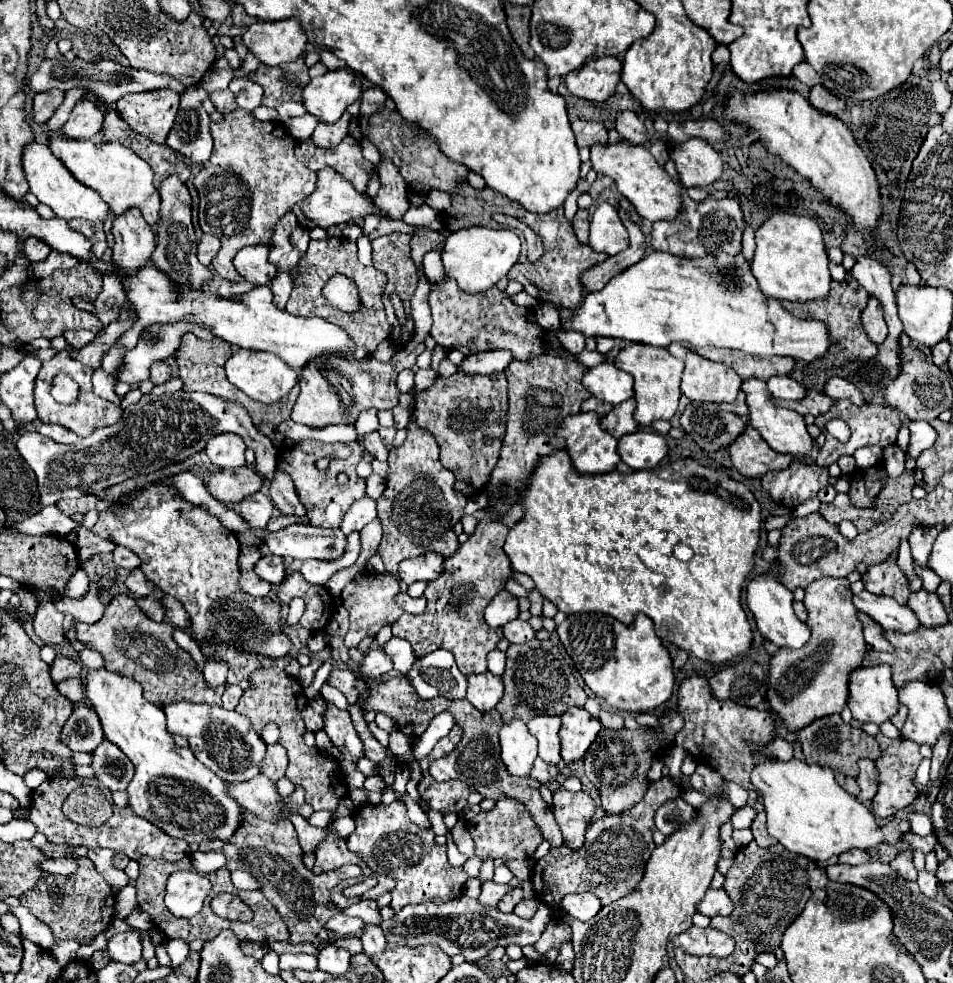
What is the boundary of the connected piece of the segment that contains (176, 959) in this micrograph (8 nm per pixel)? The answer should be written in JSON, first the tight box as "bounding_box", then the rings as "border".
{"bounding_box":[164,939,190,967],"border":[[[168,939],[168,941],[164,943],[164,947],[166,947],[168,955],[170,955],[170,965],[172,965],[172,967],[178,967],[178,965],[180,965],[180,961],[182,961],[184,957],[188,957],[188,953],[190,953],[188,943],[186,943],[186,941],[182,941],[182,939],[178,939],[178,941]]]}

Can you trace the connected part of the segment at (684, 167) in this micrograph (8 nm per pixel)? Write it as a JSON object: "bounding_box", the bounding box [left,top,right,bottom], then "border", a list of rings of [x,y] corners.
{"bounding_box":[670,139,722,187],"border":[[[688,139],[670,147],[670,159],[676,165],[678,179],[684,187],[706,187],[722,175],[718,151],[704,139]]]}

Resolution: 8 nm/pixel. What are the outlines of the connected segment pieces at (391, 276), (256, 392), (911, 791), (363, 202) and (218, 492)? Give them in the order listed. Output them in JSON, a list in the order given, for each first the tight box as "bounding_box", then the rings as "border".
[{"bounding_box":[372,233,418,295],"border":[[[392,233],[392,235],[372,239],[372,265],[384,271],[388,277],[386,295],[390,295],[392,291],[396,291],[398,295],[410,295],[416,289],[418,275],[416,275],[416,265],[410,257],[410,239],[412,233]]]},{"bounding_box":[226,349,298,403],"border":[[[238,349],[228,361],[226,361],[226,377],[232,385],[236,385],[242,393],[246,393],[250,399],[258,403],[276,403],[282,397],[290,393],[290,389],[298,383],[298,373],[292,371],[280,357],[272,353],[258,353],[250,349]]]},{"bounding_box":[872,733,922,817],"border":[[[882,733],[876,735],[878,743],[880,743],[880,749],[882,749],[882,757],[876,761],[876,767],[878,767],[878,793],[874,795],[872,799],[872,813],[876,817],[890,817],[894,813],[898,813],[900,809],[908,807],[916,795],[918,795],[918,789],[914,787],[912,783],[912,777],[916,773],[916,767],[918,763],[922,761],[922,755],[918,753],[918,745],[912,743],[910,739],[888,739],[884,737]]]},{"bounding_box":[292,167,384,229],"border":[[[324,167],[318,173],[318,183],[316,189],[302,199],[302,203],[296,203],[296,207],[292,207],[294,215],[298,217],[298,225],[302,225],[304,229],[314,229],[314,227],[332,227],[332,225],[342,225],[350,219],[364,219],[368,215],[376,215],[378,219],[382,219],[384,215],[380,215],[380,211],[376,211],[376,205],[372,203],[370,197],[358,193],[340,173],[336,173],[332,167]]]},{"bounding_box":[208,467,262,505],"border":[[[236,467],[236,469],[222,469],[210,475],[208,493],[216,497],[216,501],[224,505],[236,505],[244,497],[260,491],[262,477],[252,467]]]}]

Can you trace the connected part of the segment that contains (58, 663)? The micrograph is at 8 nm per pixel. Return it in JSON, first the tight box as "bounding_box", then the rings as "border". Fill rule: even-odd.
{"bounding_box":[50,657,82,683],"border":[[[56,657],[54,663],[50,665],[50,677],[54,683],[60,683],[62,679],[70,679],[70,677],[80,677],[80,673],[82,667],[68,657]]]}

